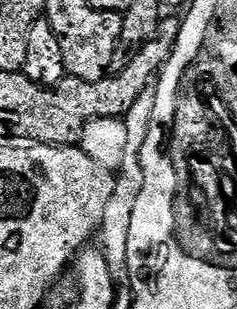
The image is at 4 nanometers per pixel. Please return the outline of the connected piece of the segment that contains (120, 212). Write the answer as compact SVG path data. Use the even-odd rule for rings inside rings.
M155 91L144 92L135 100L135 105L131 106L125 117L127 126L126 152L123 157L123 163L115 173L115 190L112 191L111 199L107 204L106 213L103 214L103 222L99 229L99 238L101 248L109 266L111 276L117 282L123 282L128 279L129 267L127 266L127 243L128 235L131 232L132 215L135 212L135 205L139 200L139 193L143 188L143 168L142 168L142 150L146 142L147 132L150 129L152 111L155 110Z

